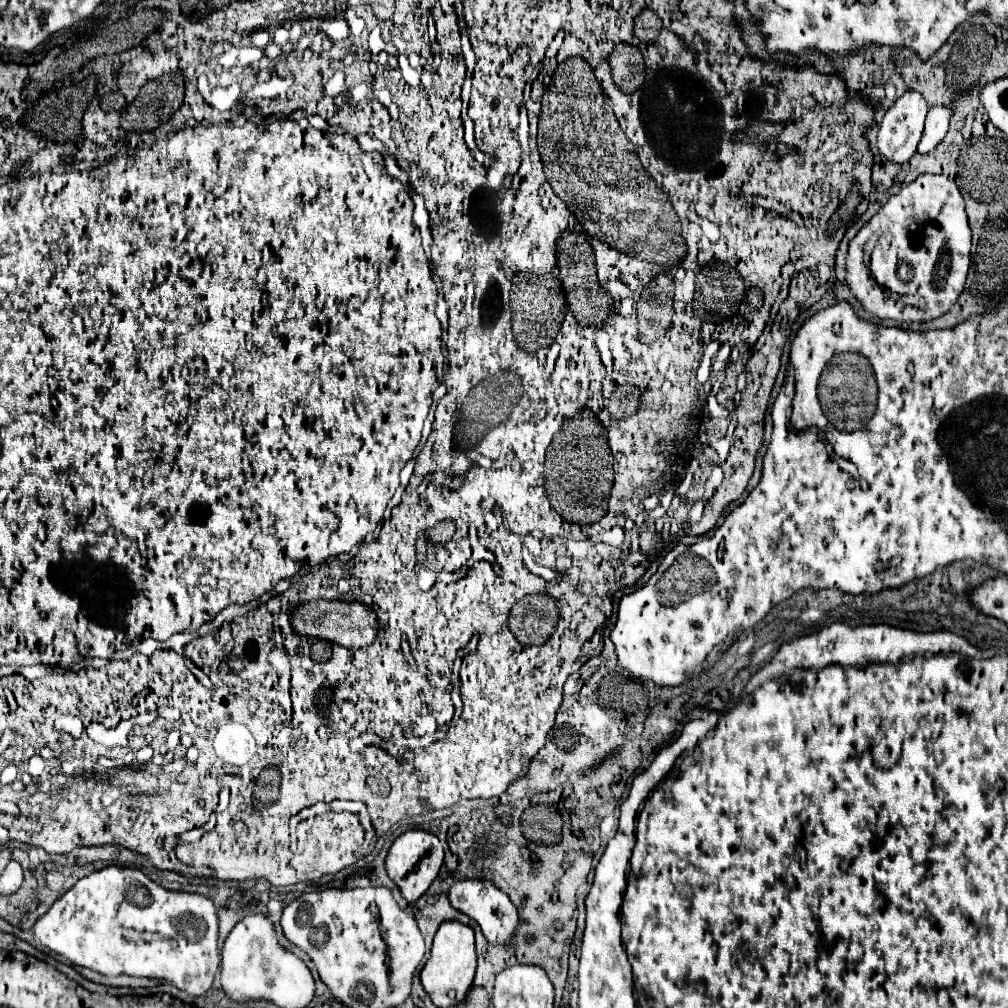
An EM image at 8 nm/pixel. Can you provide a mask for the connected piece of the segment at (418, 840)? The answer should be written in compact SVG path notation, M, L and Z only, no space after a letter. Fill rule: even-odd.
M410 830L410 832L400 834L392 842L388 856L386 856L386 874L400 888L402 896L408 902L414 902L428 890L432 880L438 876L438 870L442 866L442 858L444 858L442 844L438 842L438 838L434 834L430 834L426 830Z

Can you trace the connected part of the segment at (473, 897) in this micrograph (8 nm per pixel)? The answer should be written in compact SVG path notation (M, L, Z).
M466 878L466 880L456 880L450 890L448 890L448 900L450 904L460 910L462 914L474 918L484 936L488 938L488 942L492 944L504 944L504 942L510 942L512 934L516 932L516 926L518 926L518 912L516 912L516 906L510 904L510 898L500 890L496 888L488 878Z

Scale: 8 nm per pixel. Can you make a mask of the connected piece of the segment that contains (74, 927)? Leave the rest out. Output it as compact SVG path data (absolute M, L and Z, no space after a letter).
M106 866L76 882L34 926L36 940L48 950L66 956L72 964L90 968L104 976L146 976L168 982L190 996L202 996L212 988L220 964L218 916L210 898L202 894L172 892L152 882L138 868Z

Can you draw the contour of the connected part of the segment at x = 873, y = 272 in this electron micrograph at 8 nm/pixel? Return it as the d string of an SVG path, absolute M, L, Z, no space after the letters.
M922 174L862 226L848 248L848 286L876 318L896 322L928 322L946 314L964 290L970 268L970 226L958 186L940 174Z

